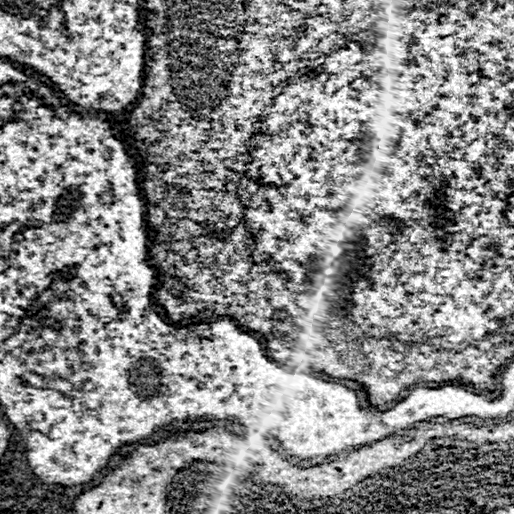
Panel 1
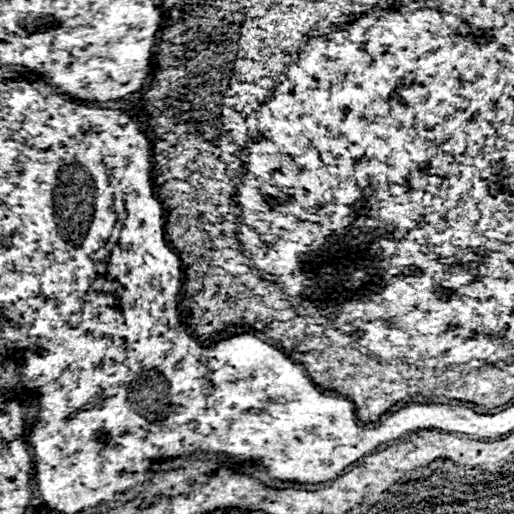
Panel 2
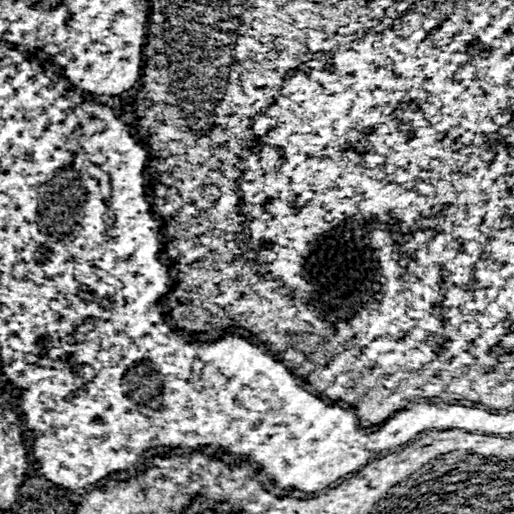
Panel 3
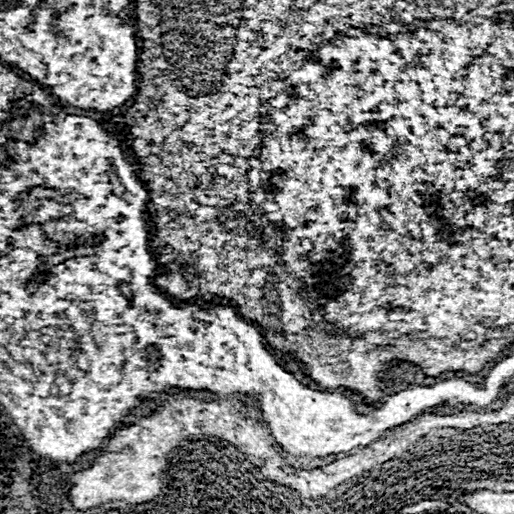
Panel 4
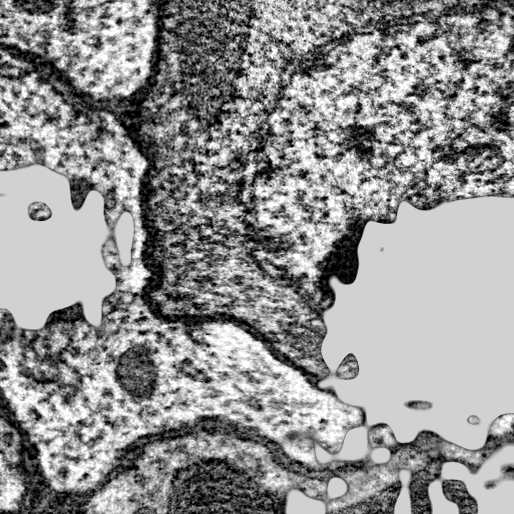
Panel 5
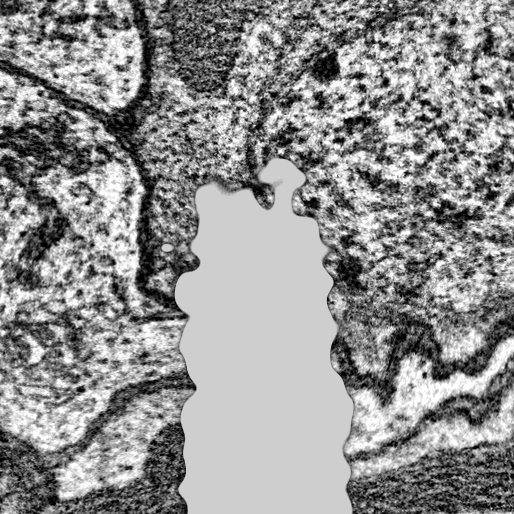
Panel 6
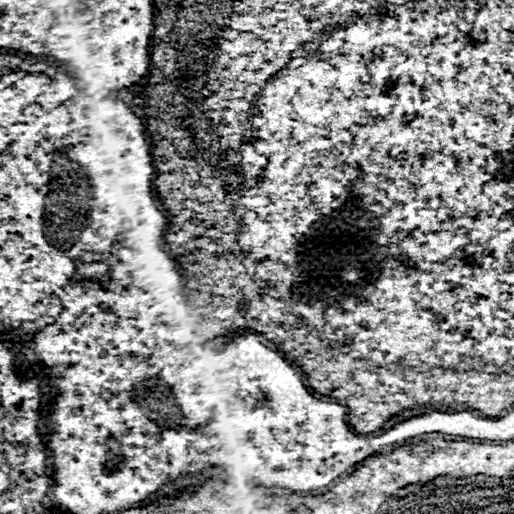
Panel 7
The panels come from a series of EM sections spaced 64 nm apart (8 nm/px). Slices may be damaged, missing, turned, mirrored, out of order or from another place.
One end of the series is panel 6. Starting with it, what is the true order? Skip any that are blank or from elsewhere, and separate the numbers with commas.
6, 4, 1, 5, 3, 2, 7

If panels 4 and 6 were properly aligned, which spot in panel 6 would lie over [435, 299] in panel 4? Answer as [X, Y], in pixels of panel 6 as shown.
[441, 282]

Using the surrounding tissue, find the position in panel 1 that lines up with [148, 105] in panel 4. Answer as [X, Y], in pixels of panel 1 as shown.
[151, 113]

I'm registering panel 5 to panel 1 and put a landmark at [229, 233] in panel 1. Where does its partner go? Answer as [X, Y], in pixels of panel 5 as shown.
[231, 236]

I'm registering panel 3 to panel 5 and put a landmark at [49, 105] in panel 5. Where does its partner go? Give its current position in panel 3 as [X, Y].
[41, 99]

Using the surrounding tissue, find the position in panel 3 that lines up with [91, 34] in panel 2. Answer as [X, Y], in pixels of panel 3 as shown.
[99, 18]

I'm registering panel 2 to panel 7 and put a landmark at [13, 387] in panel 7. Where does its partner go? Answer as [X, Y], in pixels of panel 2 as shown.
[17, 396]

